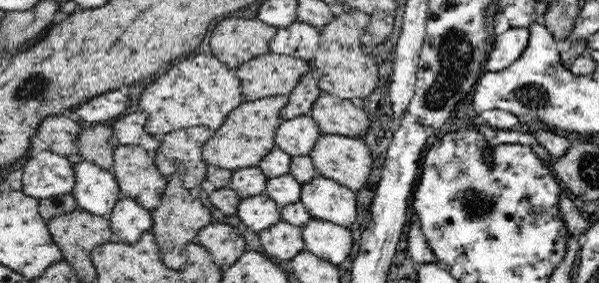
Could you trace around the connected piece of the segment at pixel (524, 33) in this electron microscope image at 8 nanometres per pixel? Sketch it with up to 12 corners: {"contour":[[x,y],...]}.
{"contour":[[510,28],[492,45],[484,72],[501,71],[524,54],[527,28]]}

